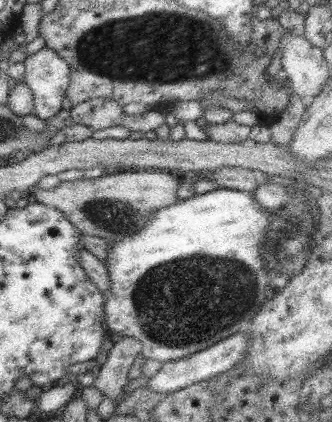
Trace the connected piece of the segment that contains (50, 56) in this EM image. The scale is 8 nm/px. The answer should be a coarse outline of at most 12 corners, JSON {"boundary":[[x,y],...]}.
{"boundary":[[53,50],[27,56],[25,86],[33,114],[56,121],[69,85],[67,63]]}

